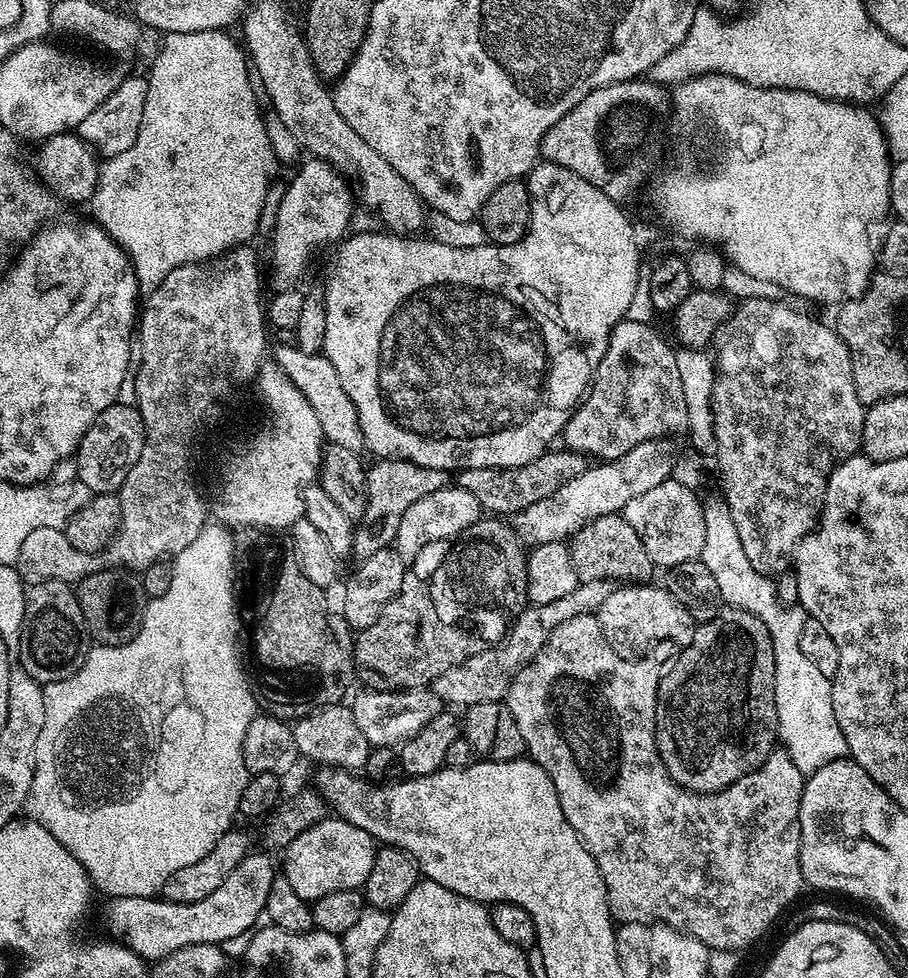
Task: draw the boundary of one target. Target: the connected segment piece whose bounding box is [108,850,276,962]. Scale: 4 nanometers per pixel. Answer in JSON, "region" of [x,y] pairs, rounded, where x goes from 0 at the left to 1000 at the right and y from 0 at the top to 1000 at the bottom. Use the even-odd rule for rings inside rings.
{"region":[[[280,869],[253,892],[252,897],[227,918],[214,923],[192,923],[175,917],[130,916],[119,923],[119,941],[161,984],[175,984],[211,965],[250,965],[274,954],[290,936],[304,889],[298,877]]]}

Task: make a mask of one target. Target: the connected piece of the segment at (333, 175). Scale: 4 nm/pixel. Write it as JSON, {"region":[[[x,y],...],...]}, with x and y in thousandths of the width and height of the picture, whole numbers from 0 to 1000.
{"region":[[[339,162],[326,174],[326,181],[318,186],[300,229],[300,282],[308,292],[325,291],[322,289],[338,276],[344,261],[356,249],[373,246],[384,236],[383,224],[388,221],[388,204],[371,173],[355,164]]]}

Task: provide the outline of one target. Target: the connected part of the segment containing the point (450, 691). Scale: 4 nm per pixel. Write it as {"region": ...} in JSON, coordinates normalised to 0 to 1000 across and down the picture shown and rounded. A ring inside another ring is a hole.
{"region":[[[640,595],[634,598],[632,603],[628,603],[628,607],[615,611],[615,616],[601,616],[578,621],[578,626],[569,634],[567,631],[558,639],[555,651],[543,663],[536,663],[513,673],[504,681],[496,681],[496,685],[491,685],[491,689],[482,689],[482,693],[476,696],[474,706],[490,721],[514,722],[541,716],[554,717],[559,711],[564,694],[572,689],[578,679],[585,677],[594,669],[597,661],[604,657],[605,648],[611,642],[619,640],[619,636],[623,636],[628,632],[657,625],[659,613],[657,610],[652,610],[652,601],[651,596]]]}

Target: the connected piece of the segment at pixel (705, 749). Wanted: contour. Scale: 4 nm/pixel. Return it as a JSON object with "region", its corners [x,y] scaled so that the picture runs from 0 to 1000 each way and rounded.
{"region":[[[807,620],[794,621],[792,628],[785,634],[776,634],[768,641],[761,658],[757,660],[739,676],[740,684],[733,686],[727,692],[727,704],[722,715],[722,762],[727,768],[727,774],[736,790],[744,797],[744,801],[750,806],[757,806],[763,810],[772,812],[783,812],[801,806],[802,803],[817,796],[823,789],[830,789],[837,784],[839,778],[844,776],[847,769],[851,768],[857,757],[857,745],[855,743],[855,715],[852,714],[852,661],[850,660],[850,649],[848,644],[830,628],[822,624]]]}

